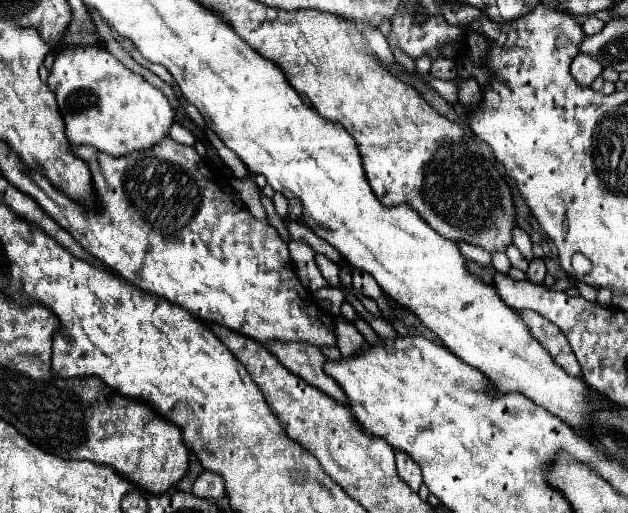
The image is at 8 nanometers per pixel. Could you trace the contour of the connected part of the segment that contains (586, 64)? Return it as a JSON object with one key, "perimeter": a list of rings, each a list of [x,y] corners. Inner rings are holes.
{"perimeter":[[[577,54],[573,64],[571,64],[571,74],[573,78],[577,80],[577,84],[585,84],[585,86],[591,86],[591,82],[603,72],[603,66],[593,58],[593,56],[587,56],[587,54]]]}

